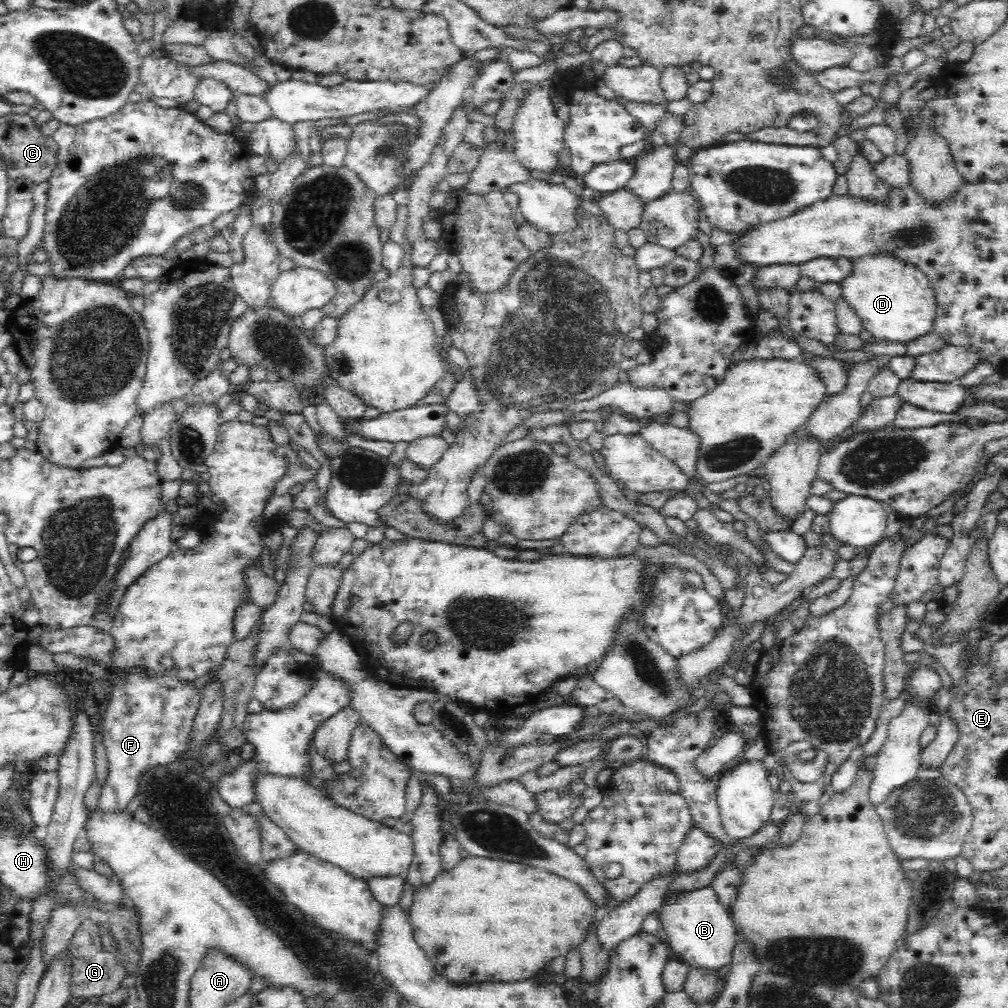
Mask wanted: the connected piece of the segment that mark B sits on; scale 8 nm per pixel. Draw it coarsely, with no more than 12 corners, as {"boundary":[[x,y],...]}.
{"boundary":[[711,886],[658,910],[667,946],[694,968],[730,964],[737,930]]}

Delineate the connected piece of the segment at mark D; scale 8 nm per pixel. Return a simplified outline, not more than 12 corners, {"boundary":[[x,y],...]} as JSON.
{"boundary":[[864,256],[839,282],[874,341],[933,329],[930,279],[896,257]]}

